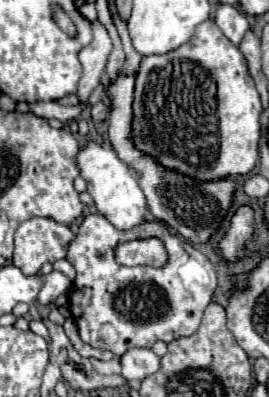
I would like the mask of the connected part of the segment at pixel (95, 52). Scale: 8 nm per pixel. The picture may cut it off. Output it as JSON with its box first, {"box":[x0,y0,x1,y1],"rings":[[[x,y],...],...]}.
{"box":[77,21,113,103],"rings":[[[95,21],[93,23],[93,41],[79,53],[79,61],[83,65],[83,75],[79,81],[77,97],[81,103],[87,101],[91,91],[99,85],[101,75],[105,73],[105,63],[111,53],[111,47],[113,45],[111,45],[111,39],[109,39],[105,27],[99,21]]]}

